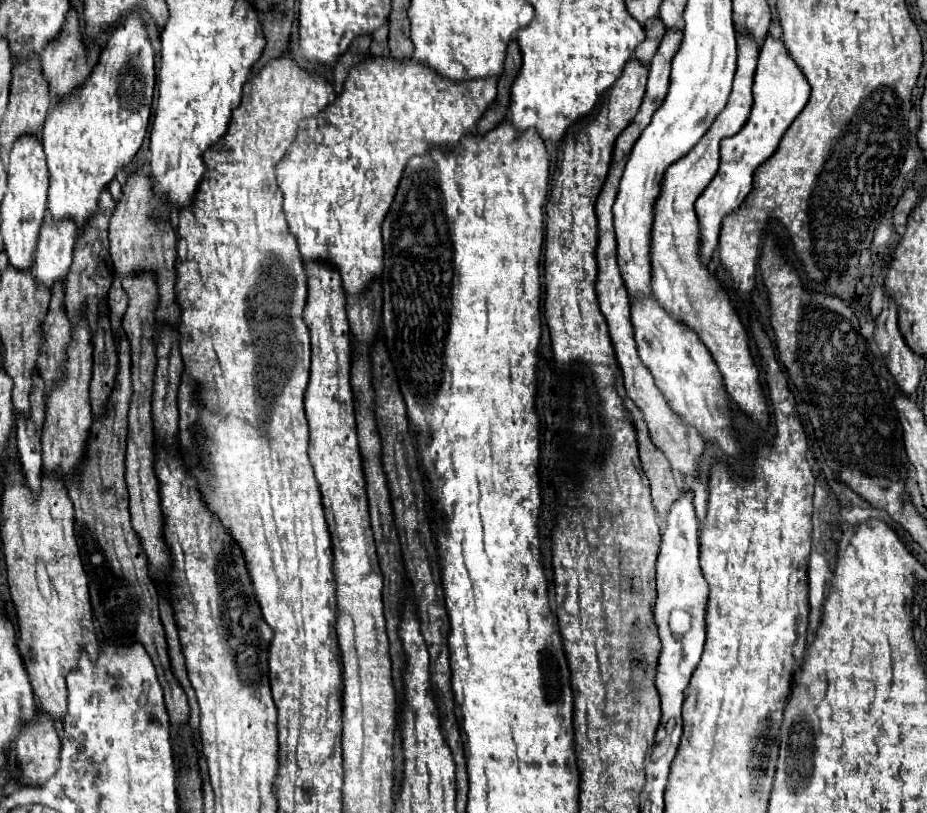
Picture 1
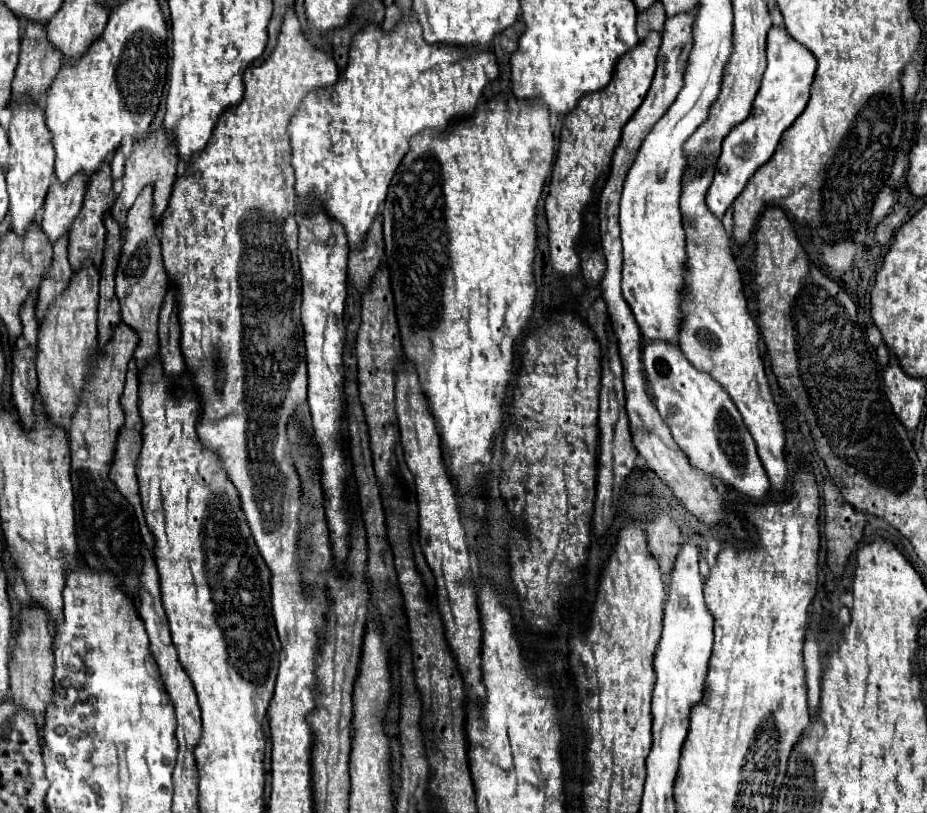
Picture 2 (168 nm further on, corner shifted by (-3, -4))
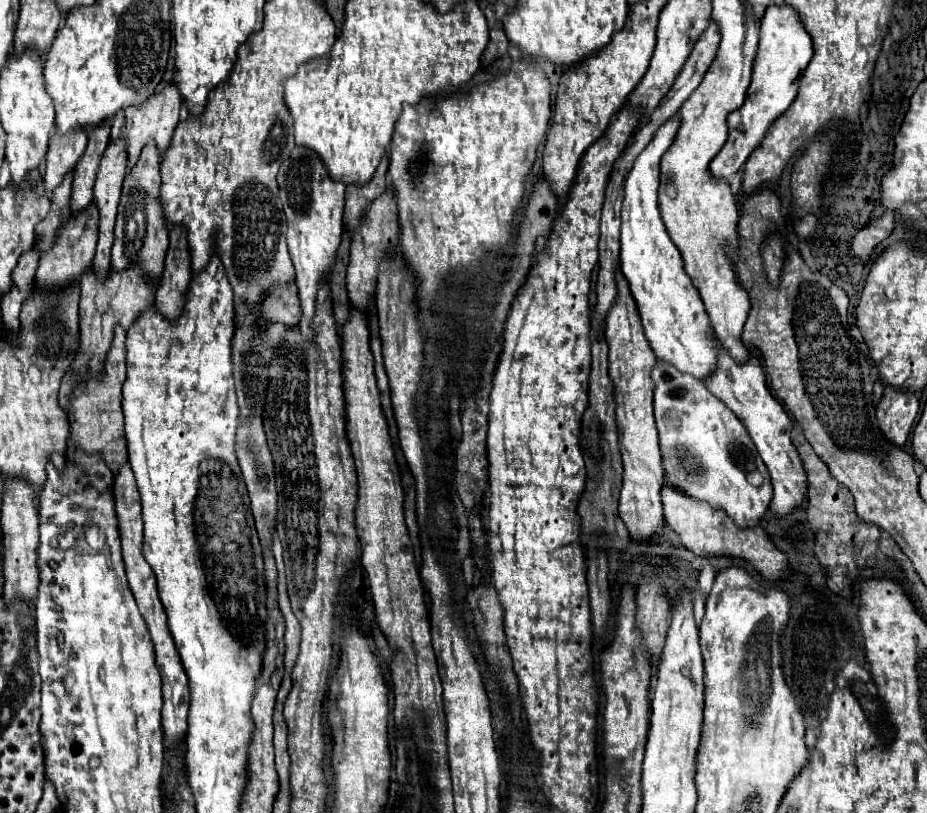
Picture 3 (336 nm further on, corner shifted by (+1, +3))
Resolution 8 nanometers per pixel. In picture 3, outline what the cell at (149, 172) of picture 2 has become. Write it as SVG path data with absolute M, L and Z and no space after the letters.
M170 85L170 87L164 87L162 91L154 93L154 97L148 97L142 105L126 109L124 133L128 137L128 167L132 167L138 161L138 155L140 155L140 151L142 151L142 147L144 147L144 143L148 139L154 139L160 151L164 151L170 145L174 129L176 129L176 125L180 121L178 119L180 105L182 105L182 95L174 85Z

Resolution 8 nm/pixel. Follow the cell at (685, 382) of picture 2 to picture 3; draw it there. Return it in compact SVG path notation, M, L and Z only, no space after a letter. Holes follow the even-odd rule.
M658 361L652 377L656 383L654 415L656 415L658 437L660 437L660 449L662 449L662 467L664 467L668 483L680 493L686 493L698 501L706 501L714 509L722 509L740 529L750 529L750 525L758 525L758 521L764 517L772 501L772 483L770 483L766 465L760 459L742 423L738 423L734 413L730 413L730 409L726 409L726 405L720 399L708 393L706 385L696 381L692 375L680 373L676 367ZM754 469L758 469L764 477L764 485L758 489L748 485L746 481L746 473Z

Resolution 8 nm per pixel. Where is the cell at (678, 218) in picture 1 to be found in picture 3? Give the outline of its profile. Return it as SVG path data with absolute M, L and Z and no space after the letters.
M716 341L716 347L718 347L718 369L706 379L706 387L746 427L746 431L752 437L762 461L768 467L770 479L772 479L774 499L772 499L770 511L778 517L784 517L784 515L792 513L794 509L798 509L802 505L802 501L808 497L808 477L806 477L802 459L798 457L798 451L796 451L796 447L792 445L792 439L790 439L792 423L790 423L784 407L768 391L766 377L764 377L762 367L758 365L758 359L750 357L748 363L738 365L726 353L726 349L722 349L720 341Z

